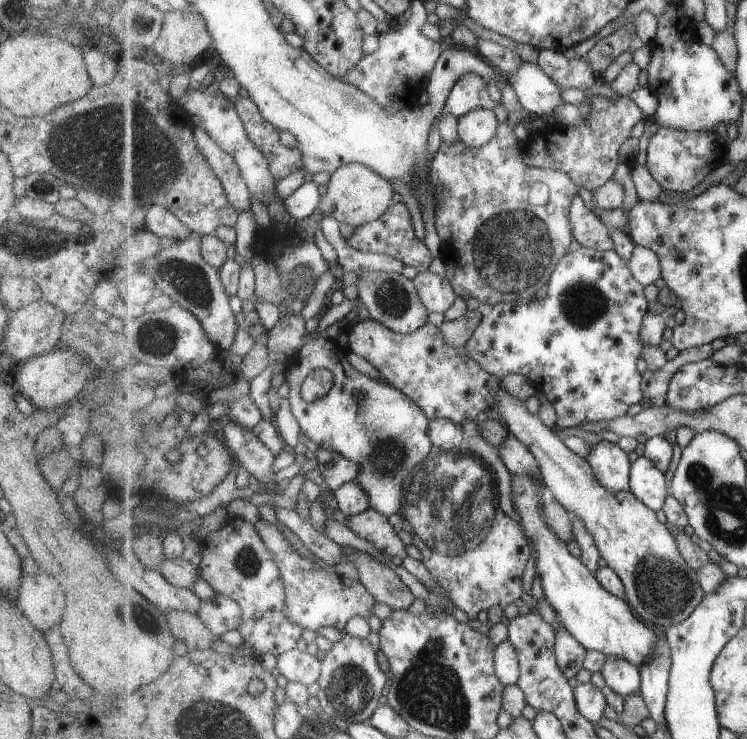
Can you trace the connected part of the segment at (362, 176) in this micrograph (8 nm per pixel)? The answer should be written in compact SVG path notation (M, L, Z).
M359 163L341 166L331 175L331 180L323 187L321 194L321 204L311 218L319 220L325 216L333 216L339 220L339 223L350 224L355 229L379 220L391 208L395 198L395 192L389 180L377 174L374 168Z

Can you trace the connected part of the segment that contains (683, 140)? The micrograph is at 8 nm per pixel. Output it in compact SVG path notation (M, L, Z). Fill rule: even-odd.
M673 126L659 127L650 139L645 164L663 188L685 192L701 184L711 172L724 165L727 150L731 150L731 141L731 138L711 130L694 132Z

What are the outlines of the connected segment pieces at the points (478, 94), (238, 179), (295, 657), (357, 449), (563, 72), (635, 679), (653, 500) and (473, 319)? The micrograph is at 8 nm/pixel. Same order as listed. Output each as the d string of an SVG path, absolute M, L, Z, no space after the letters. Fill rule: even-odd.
M469 72L452 88L447 104L445 104L445 108L443 108L438 118L453 114L453 116L460 119L472 110L495 110L497 106L499 104L489 96L487 81L479 74Z
M201 126L195 127L195 141L199 144L199 150L203 150L203 154L207 156L215 174L222 179L226 198L237 208L238 212L249 212L252 194L241 174L239 164L235 162L235 156L229 154L225 148L221 148L215 136L205 132Z
M296 647L279 655L276 660L276 672L282 673L288 681L309 686L318 682L322 673L322 660Z
M315 336L305 343L301 351L292 358L286 367L286 380L289 384L290 405L293 414L299 420L303 434L309 437L318 447L333 450L351 458L357 466L361 465L358 480L370 496L369 504L375 510L387 517L390 514L401 513L405 504L405 490L408 488L409 470L417 468L435 449L429 438L430 418L426 411L415 400L403 391L395 388L388 381L373 379L367 374L358 372L347 360L347 351L331 338ZM317 368L327 368L335 375L335 384L331 392L315 402L307 402L301 394L303 383L310 372ZM354 392L360 394L361 401L354 399Z
M541 50L538 60L539 66L551 75L563 89L578 88L591 89L596 72L589 60L582 58L566 58L562 51Z
M608 656L601 674L607 685L625 697L642 692L641 671L627 658Z
M639 456L632 464L631 487L633 494L653 510L661 510L670 493L667 476L654 462Z
M490 306L483 307L476 310L467 311L462 317L455 319L454 321L446 321L440 325L441 332L443 332L443 338L447 340L447 344L451 348L460 348L464 351L466 344L471 340L481 318L486 315L486 311L490 309Z

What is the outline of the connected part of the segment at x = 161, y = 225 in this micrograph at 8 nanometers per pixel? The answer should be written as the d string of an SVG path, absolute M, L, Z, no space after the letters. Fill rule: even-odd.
M150 206L141 212L145 219L147 235L155 234L159 238L169 237L177 242L191 238L191 231L167 206Z

